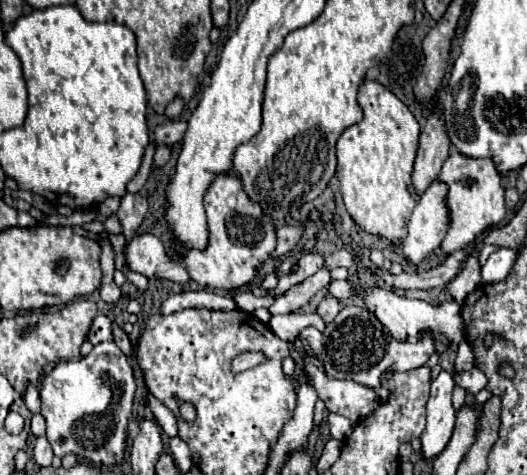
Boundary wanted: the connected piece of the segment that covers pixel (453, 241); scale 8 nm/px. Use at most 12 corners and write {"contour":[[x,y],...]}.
{"contour":[[452,150],[448,186],[452,254],[506,216],[502,176],[490,158]]}

